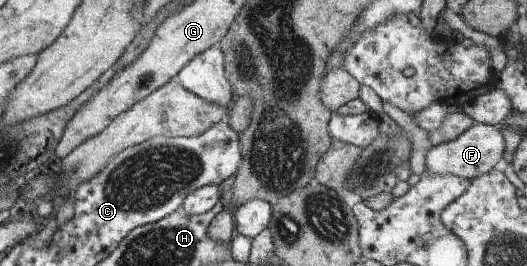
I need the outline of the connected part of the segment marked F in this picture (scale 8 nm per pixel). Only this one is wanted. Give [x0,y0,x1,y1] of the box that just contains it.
[425,123,506,181]

